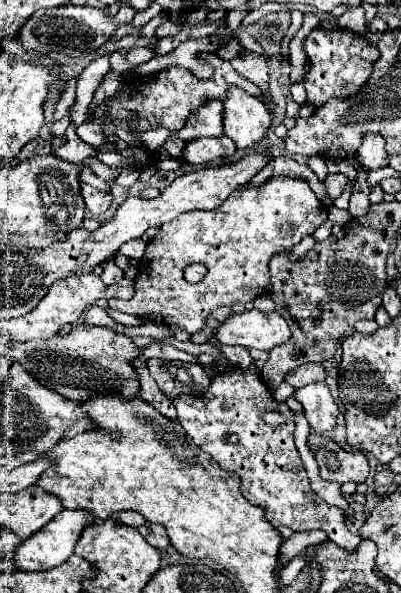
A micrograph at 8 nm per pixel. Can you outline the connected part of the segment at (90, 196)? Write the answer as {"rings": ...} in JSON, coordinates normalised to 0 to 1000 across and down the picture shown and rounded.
{"rings":[[[202,312],[202,329],[212,336],[212,349],[242,366],[257,356],[267,356],[267,325],[227,315],[227,312]]]}

